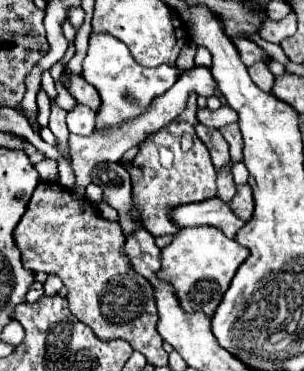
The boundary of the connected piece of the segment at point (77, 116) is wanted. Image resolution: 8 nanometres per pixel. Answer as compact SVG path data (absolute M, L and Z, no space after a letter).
M78 104L72 112L68 112L68 130L72 134L80 134L80 136L88 136L94 132L94 122L96 122L96 112L90 110L88 106Z

